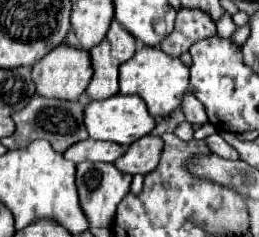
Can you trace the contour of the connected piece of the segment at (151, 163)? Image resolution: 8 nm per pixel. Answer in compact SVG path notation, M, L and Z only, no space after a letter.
M144 136L142 140L136 140L134 144L128 146L126 156L122 156L122 160L116 160L116 168L124 174L150 174L152 170L156 170L158 162L160 162L160 154L162 154L164 142L158 136Z

